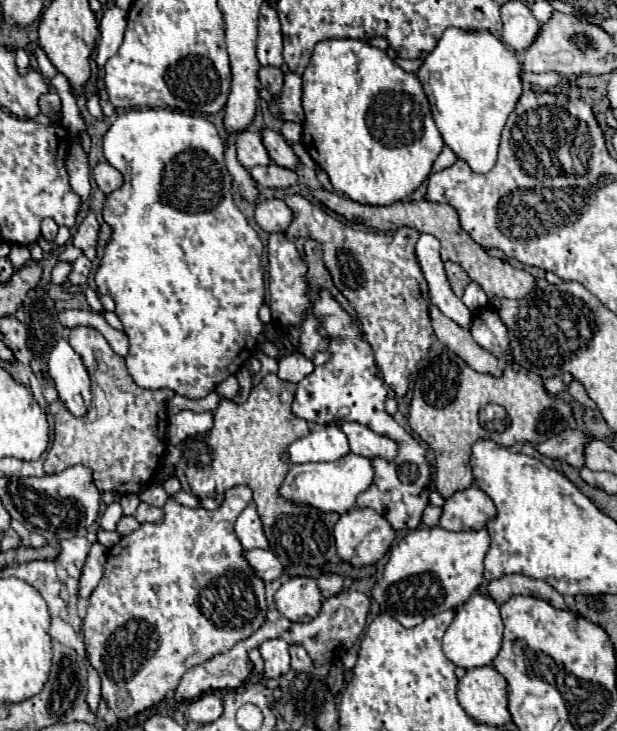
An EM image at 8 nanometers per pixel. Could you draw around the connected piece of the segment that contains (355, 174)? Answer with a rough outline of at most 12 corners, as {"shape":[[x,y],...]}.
{"shape":[[317,44],[303,144],[359,204],[405,200],[443,148],[417,76]]}

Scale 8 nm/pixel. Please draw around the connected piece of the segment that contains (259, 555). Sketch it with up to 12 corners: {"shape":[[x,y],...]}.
{"shape":[[247,550],[245,558],[265,582],[281,578],[281,560],[269,550]]}

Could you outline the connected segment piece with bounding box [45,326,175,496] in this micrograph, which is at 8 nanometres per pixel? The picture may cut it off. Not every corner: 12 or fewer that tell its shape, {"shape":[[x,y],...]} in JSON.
{"shape":[[103,334],[69,344],[103,390],[81,420],[51,404],[45,472],[93,468],[139,494],[163,452],[169,390],[145,390]]}

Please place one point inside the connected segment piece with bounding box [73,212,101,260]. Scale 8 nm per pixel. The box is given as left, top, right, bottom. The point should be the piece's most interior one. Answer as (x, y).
(86, 236)

